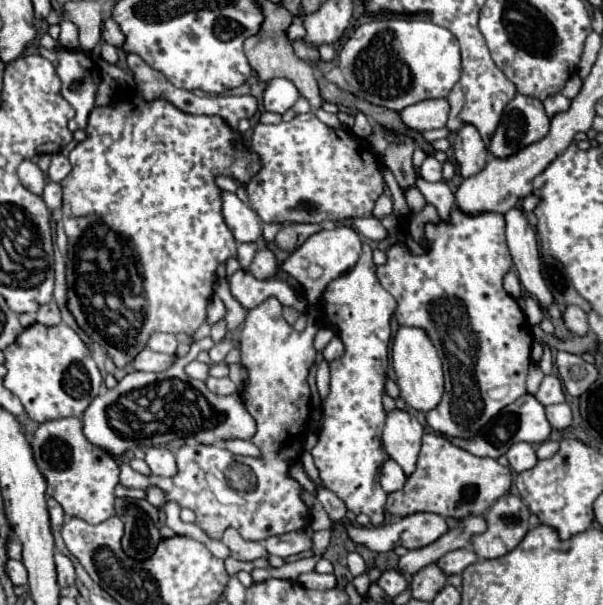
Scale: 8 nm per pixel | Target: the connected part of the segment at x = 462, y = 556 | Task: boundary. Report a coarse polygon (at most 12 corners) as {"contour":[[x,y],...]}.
{"contour":[[470,548],[438,560],[446,576],[462,574],[478,558]]}

